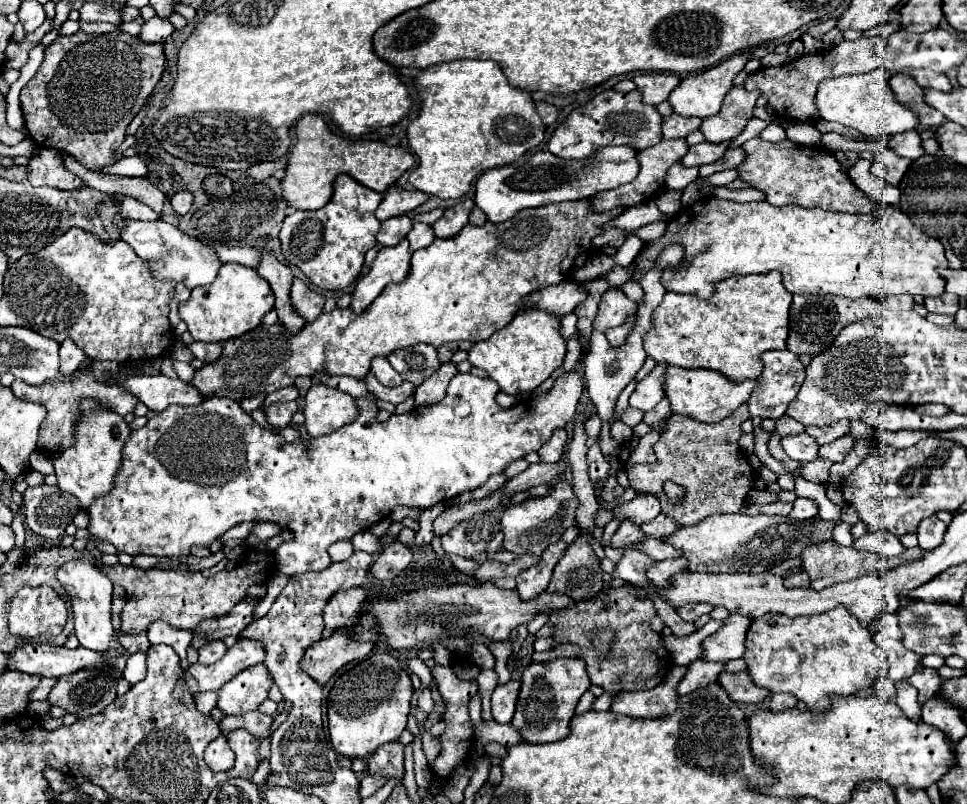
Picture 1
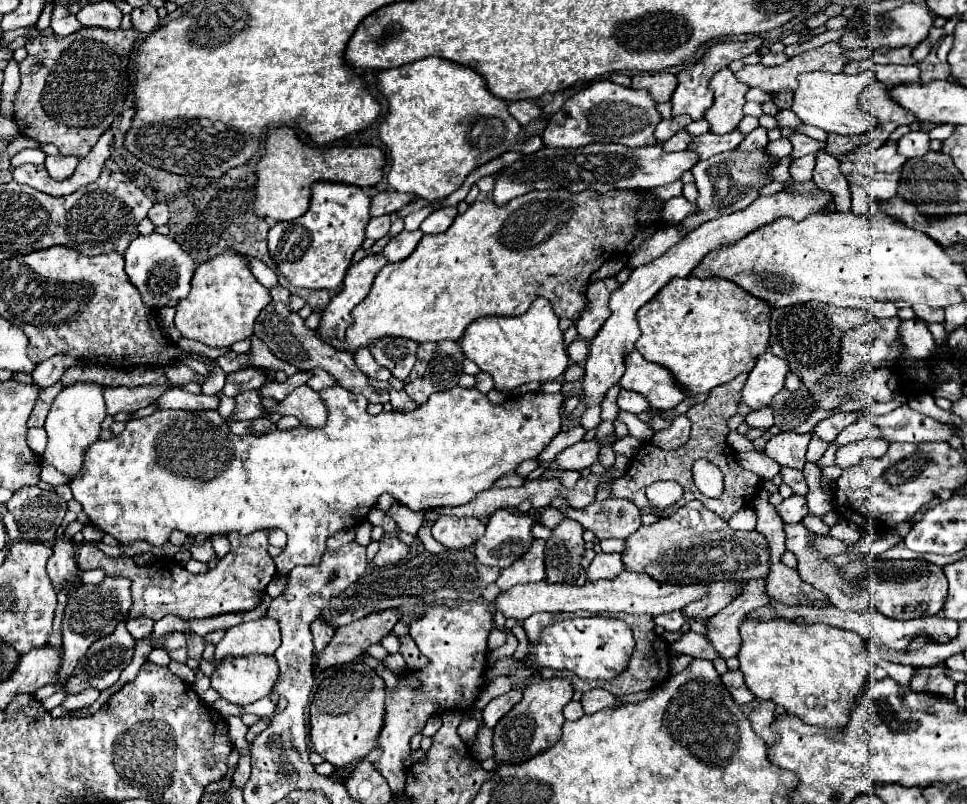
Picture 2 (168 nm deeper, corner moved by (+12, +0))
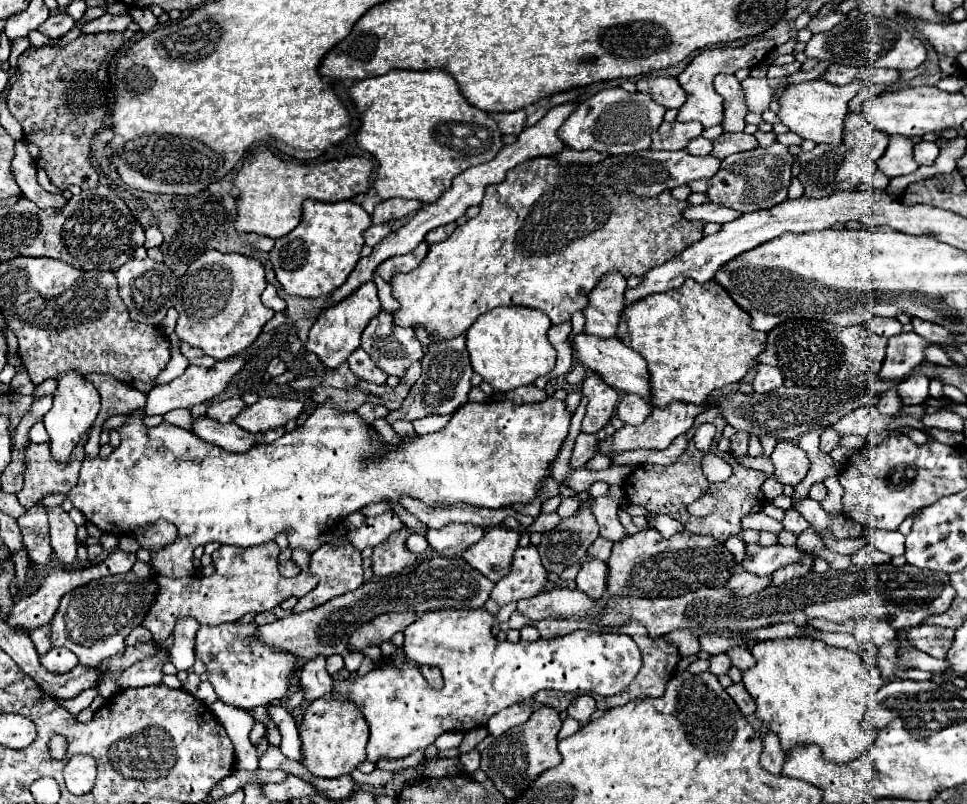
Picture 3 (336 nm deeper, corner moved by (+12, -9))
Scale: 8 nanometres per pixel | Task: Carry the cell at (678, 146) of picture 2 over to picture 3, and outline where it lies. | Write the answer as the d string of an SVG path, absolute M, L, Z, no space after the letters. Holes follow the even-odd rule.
M703 136L693 138L689 142L689 146L687 146L689 154L711 154L711 150L713 150L713 142L707 140L707 138L703 138Z

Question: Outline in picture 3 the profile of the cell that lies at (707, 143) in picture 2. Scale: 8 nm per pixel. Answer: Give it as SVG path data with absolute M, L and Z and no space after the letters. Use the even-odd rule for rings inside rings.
M739 132L739 134L723 134L721 138L713 140L713 156L715 158L727 158L731 154L737 154L737 152L745 152L745 150L753 150L757 148L759 142L755 136L749 136L745 132Z

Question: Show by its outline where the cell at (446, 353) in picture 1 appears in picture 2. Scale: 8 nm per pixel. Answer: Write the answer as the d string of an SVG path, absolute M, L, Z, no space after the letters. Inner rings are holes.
M421 343L419 345L419 349L417 349L417 363L415 363L413 371L411 371L411 377L405 383L409 383L409 381L413 381L413 379L417 379L417 377L423 375L423 371L427 369L429 361L435 355L435 351L437 351L437 343Z

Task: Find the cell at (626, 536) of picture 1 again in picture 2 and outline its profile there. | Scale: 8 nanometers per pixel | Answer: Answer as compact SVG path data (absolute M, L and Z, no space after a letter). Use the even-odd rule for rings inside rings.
M697 499L685 503L667 519L659 519L649 527L641 525L625 542L625 569L643 571L653 575L657 581L673 585L749 581L767 577L771 569L771 551L763 533L759 533L757 529L733 531L727 521L705 509ZM661 555L665 559L661 559Z

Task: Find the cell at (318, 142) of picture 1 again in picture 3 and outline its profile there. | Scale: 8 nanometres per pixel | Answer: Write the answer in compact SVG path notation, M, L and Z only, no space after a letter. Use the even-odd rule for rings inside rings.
M255 146L247 154L243 166L233 178L233 186L239 190L237 196L237 232L253 232L269 238L289 234L301 222L301 204L307 198L319 202L349 200L369 190L373 164L369 158L343 158L333 162L301 164L293 160L281 160L265 146Z

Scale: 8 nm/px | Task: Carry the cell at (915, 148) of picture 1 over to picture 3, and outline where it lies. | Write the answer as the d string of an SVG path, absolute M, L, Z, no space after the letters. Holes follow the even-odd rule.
M919 142L915 144L915 160L921 166L929 166L939 156L939 146L935 142Z

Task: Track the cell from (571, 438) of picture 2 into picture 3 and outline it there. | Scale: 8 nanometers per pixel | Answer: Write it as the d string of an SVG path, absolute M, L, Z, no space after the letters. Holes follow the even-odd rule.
M579 434L577 444L573 448L573 456L571 456L571 466L583 468L597 452L599 452L597 436L595 434Z

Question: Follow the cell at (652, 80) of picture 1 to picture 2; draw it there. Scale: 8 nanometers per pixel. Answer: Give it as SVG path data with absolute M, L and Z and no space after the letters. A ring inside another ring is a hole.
M659 73L659 75L633 75L633 87L635 89L647 89L651 99L655 103L665 103L673 95L677 87L677 77L671 73Z

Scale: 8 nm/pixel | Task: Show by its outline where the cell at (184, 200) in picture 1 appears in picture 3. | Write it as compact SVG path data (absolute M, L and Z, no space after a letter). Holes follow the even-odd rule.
M151 226L151 228L147 228L147 232L145 232L145 248L149 250L149 248L157 248L157 246L161 246L161 240L163 238L163 234L159 232L159 228L157 226Z

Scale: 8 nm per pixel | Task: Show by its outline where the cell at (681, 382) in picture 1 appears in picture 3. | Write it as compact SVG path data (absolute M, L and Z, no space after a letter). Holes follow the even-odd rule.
M581 332L581 334L575 334L575 338L573 338L573 350L575 350L579 364L583 364L591 372L599 374L609 386L623 390L623 392L639 394L643 400L649 400L649 372L645 366L645 358L641 354L637 354L633 348L629 348L627 344L623 344L619 338L603 340L599 336Z

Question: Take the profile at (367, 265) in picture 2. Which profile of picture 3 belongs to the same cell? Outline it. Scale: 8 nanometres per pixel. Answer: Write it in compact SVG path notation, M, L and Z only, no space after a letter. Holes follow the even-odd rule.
M365 282L355 294L351 294L349 298L345 298L343 302L327 308L321 312L321 316L317 318L317 322L313 324L311 332L309 332L309 340L305 344L307 352L317 354L317 358L323 362L325 368L337 368L341 366L349 354L359 348L361 344L361 332L365 330L367 322L381 310L379 298L377 298L377 286L373 282Z

